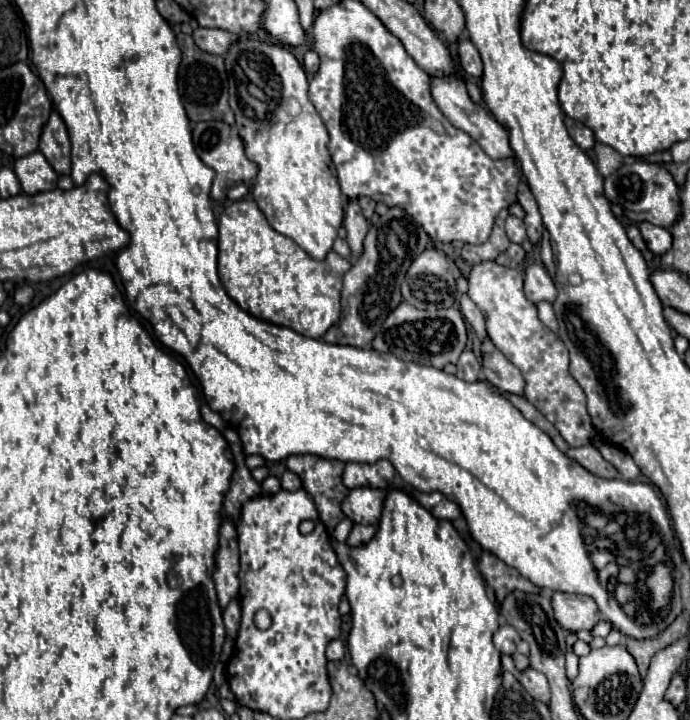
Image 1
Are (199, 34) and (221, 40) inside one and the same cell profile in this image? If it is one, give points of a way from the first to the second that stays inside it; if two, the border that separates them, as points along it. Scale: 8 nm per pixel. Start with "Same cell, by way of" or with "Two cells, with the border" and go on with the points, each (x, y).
Same cell, by way of (214, 33)

